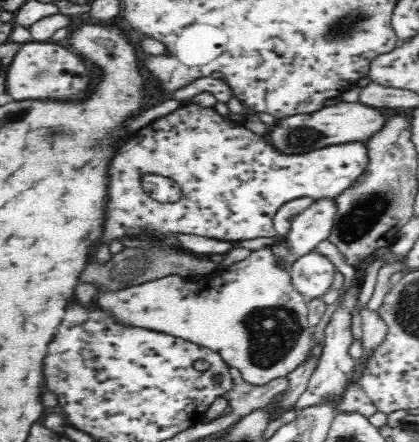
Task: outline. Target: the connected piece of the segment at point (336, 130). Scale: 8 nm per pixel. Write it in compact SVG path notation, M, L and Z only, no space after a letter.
M340 102L331 106L323 106L319 111L310 114L293 114L278 119L269 129L266 137L273 148L289 155L304 154L308 151L345 143L367 143L373 135L379 133L386 124L386 117L377 108L359 102Z

